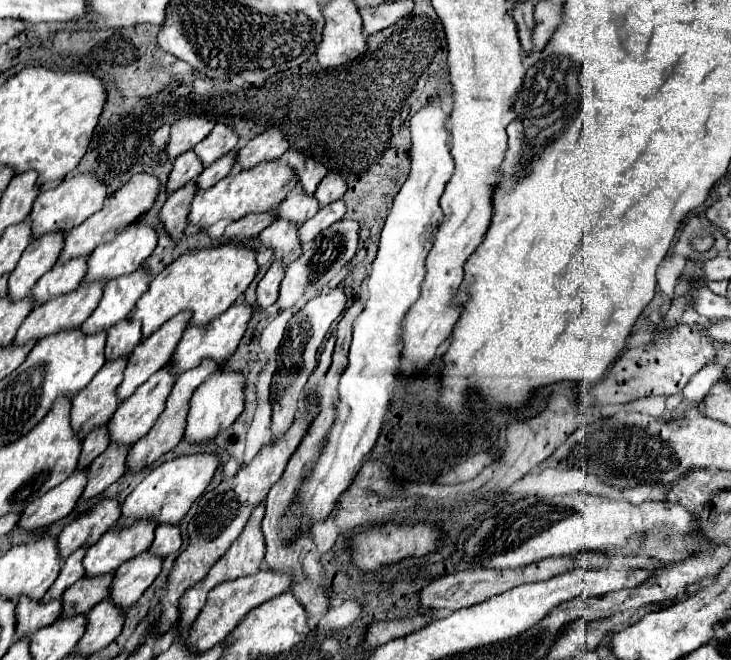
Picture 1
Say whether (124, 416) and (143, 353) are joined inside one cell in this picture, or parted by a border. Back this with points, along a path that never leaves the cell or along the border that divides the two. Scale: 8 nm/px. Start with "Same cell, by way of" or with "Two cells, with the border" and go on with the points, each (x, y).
Two cells, with the border (119, 403), (129, 399), (153, 373), (156, 373), (164, 366), (169, 366)

